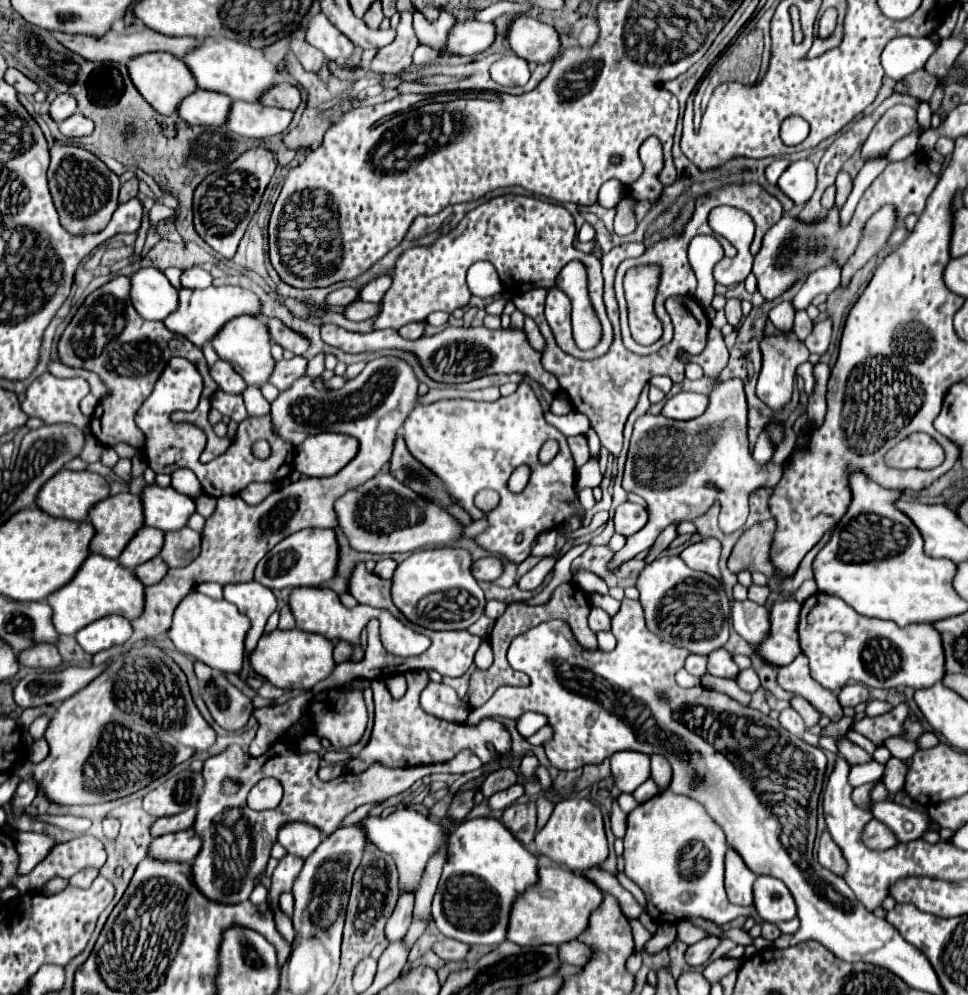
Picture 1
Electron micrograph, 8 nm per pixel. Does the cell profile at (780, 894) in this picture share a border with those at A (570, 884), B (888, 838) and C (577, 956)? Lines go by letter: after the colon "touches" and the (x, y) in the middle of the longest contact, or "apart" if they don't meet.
A: apart
B: apart
C: apart

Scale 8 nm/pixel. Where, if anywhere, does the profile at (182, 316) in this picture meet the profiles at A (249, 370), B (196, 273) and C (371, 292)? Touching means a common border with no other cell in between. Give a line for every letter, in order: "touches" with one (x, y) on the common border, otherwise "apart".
A: touches (235, 318)
B: touches (196, 288)
C: apart

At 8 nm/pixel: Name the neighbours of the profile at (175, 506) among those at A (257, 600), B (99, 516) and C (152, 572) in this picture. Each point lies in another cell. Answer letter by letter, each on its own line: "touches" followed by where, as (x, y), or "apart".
A: apart
B: touches (143, 510)
C: apart

